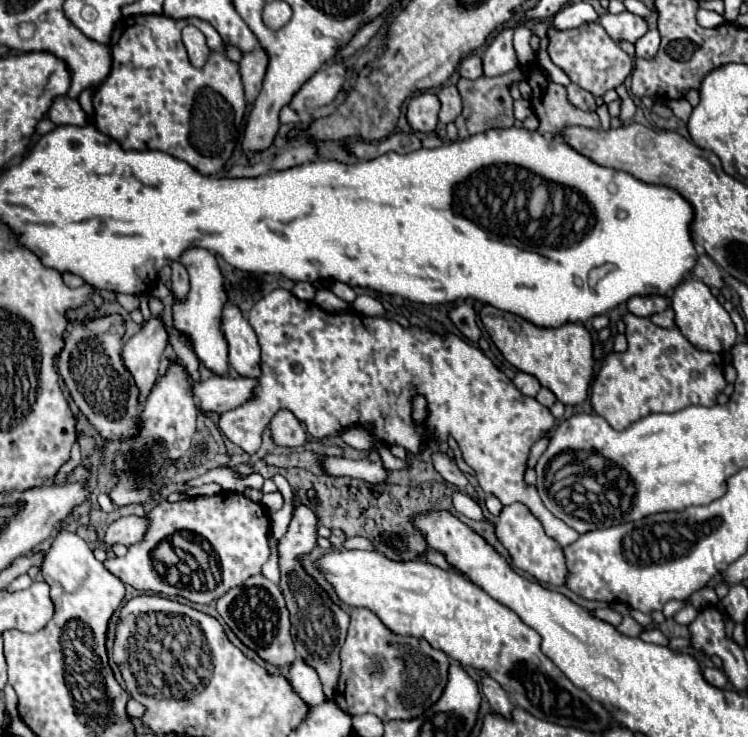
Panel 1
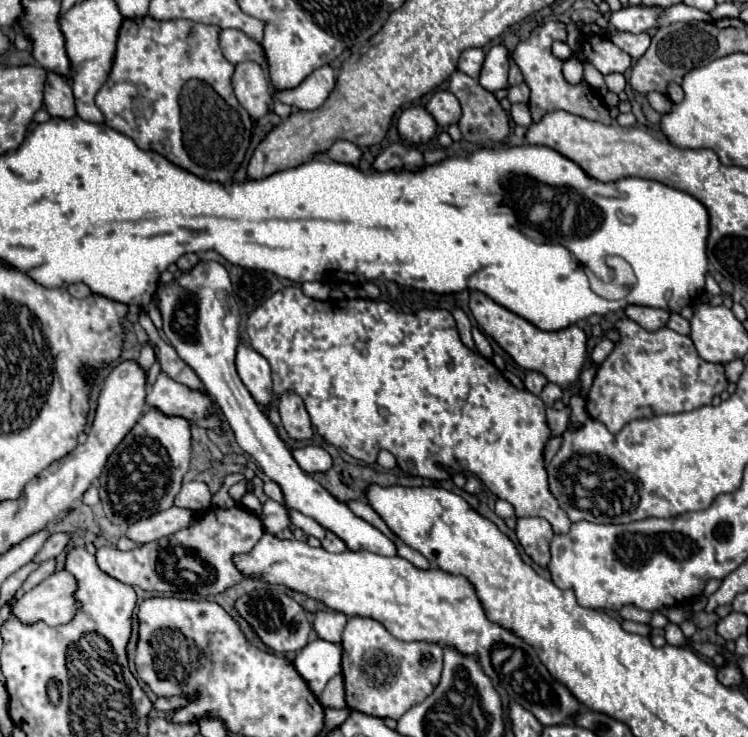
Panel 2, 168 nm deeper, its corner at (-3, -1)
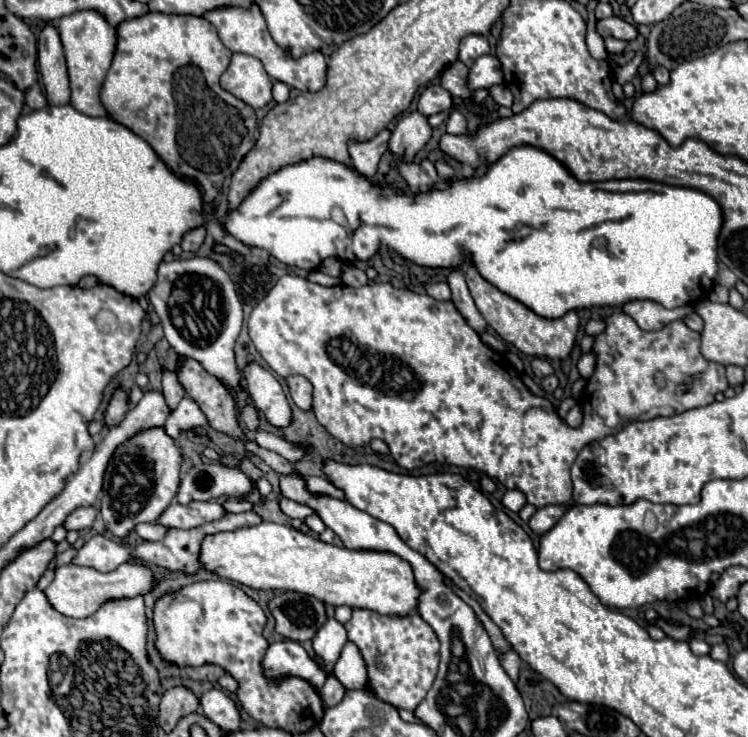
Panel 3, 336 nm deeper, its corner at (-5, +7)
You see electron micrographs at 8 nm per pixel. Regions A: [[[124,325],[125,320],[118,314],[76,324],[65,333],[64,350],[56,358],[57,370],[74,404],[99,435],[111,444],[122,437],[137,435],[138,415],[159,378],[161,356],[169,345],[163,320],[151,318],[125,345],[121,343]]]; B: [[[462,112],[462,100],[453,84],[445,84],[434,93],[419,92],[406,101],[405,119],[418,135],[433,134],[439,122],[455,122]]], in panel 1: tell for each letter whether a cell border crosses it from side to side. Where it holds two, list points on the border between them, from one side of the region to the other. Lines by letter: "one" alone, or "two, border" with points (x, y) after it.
A: two, border (123, 345), (120, 348), (121, 362), (131, 376), (136, 388), (137, 399), (142, 404)
B: two, border (434, 93), (440, 105), (438, 111), (439, 121)

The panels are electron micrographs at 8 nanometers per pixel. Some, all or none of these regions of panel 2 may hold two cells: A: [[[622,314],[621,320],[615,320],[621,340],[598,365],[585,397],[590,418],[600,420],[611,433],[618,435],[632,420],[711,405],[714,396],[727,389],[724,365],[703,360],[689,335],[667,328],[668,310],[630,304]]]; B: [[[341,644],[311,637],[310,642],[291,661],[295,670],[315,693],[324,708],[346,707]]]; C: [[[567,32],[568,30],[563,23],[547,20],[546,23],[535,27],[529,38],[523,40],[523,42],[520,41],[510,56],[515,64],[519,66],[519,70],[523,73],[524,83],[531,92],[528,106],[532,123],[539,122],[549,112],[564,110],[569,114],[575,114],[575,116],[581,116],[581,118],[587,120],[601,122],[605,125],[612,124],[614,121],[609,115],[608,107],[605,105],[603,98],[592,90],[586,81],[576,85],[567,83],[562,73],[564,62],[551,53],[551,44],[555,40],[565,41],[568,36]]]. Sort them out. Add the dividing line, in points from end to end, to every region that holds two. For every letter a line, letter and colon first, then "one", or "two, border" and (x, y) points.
A: two, border (622, 315), (630, 317), (647, 330), (654, 330), (665, 326)
B: two, border (340, 675), (334, 675), (326, 683), (320, 697)
C: one

